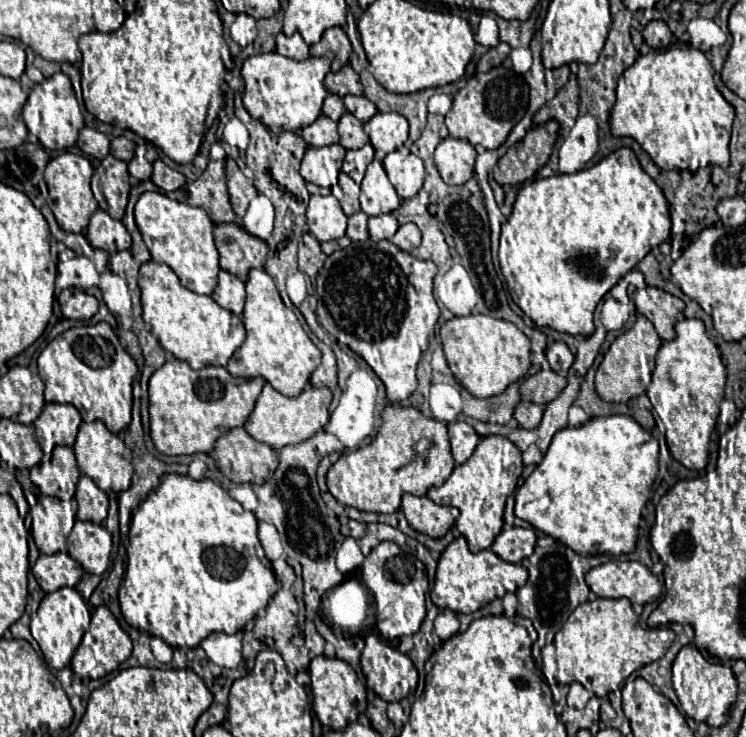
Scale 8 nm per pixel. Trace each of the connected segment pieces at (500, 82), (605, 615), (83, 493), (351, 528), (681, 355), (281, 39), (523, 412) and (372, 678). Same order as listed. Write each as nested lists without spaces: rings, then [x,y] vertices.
[[[495,66],[489,72],[477,72],[465,88],[461,88],[453,100],[451,112],[445,116],[445,124],[453,138],[469,140],[473,146],[481,144],[485,150],[499,148],[509,136],[511,128],[525,116],[529,102],[529,86],[521,74],[511,68]]]
[[[595,598],[577,606],[553,642],[541,650],[542,671],[550,688],[555,684],[579,682],[603,698],[619,690],[631,672],[663,658],[673,638],[675,632],[671,628],[643,630],[627,598]]]
[[[87,476],[79,478],[77,484],[77,518],[85,520],[85,522],[95,522],[95,524],[103,524],[107,518],[107,494]]]
[[[349,520],[345,526],[341,526],[341,534],[343,536],[351,536],[351,538],[363,538],[365,524],[361,524],[357,520]]]
[[[685,318],[675,324],[677,336],[669,342],[663,342],[657,354],[657,364],[653,370],[653,382],[649,384],[646,394],[652,404],[651,412],[660,432],[664,432],[667,446],[675,460],[679,460],[683,466],[701,470],[709,462],[709,436],[717,424],[719,416],[719,404],[723,402],[723,390],[725,390],[725,366],[721,362],[719,350],[713,344],[713,340],[705,332],[705,324],[697,318]]]
[[[295,32],[293,36],[285,36],[285,34],[279,34],[277,36],[277,48],[275,48],[279,54],[283,56],[289,56],[293,60],[303,60],[303,58],[309,58],[309,46],[303,42],[301,34]]]
[[[521,400],[515,408],[515,418],[519,422],[519,426],[523,428],[535,428],[539,422],[541,422],[541,416],[543,416],[543,406],[541,404],[535,404],[535,402],[525,402]]]
[[[373,634],[365,638],[361,670],[367,686],[385,702],[399,702],[417,687],[418,672],[409,656],[393,650]]]

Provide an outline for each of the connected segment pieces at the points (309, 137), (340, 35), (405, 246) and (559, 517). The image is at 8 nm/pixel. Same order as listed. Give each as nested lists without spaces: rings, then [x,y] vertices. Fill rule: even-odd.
[[[321,114],[311,126],[305,126],[303,128],[303,140],[309,146],[329,146],[329,144],[337,144],[339,142],[337,122],[333,122],[325,114]]]
[[[331,28],[317,44],[311,46],[311,56],[327,56],[331,60],[331,72],[341,70],[345,64],[349,64],[351,42],[341,28]]]
[[[403,224],[403,226],[399,226],[399,230],[391,242],[405,252],[413,252],[421,244],[421,232],[415,224]]]
[[[631,416],[591,418],[579,428],[563,428],[553,436],[541,464],[531,472],[515,496],[515,516],[527,520],[537,530],[571,546],[577,554],[629,554],[635,550],[637,528],[643,506],[652,494],[657,476],[659,444]]]

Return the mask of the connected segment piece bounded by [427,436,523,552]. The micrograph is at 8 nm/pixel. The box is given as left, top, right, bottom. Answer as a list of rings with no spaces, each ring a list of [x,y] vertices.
[[[485,436],[477,444],[471,458],[463,464],[457,464],[453,474],[439,488],[431,486],[427,496],[435,504],[459,508],[461,514],[455,520],[455,526],[467,538],[469,550],[479,552],[491,548],[493,540],[501,532],[507,496],[517,488],[517,480],[521,478],[522,470],[521,450],[509,438]]]

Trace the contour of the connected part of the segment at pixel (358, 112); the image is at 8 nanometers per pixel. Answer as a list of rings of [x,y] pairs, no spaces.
[[[345,96],[343,98],[345,106],[347,106],[347,111],[351,112],[355,118],[359,118],[361,122],[367,122],[369,118],[373,118],[377,114],[377,108],[371,100],[367,100],[365,96]]]

